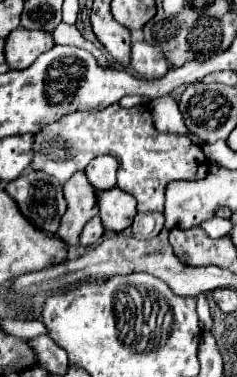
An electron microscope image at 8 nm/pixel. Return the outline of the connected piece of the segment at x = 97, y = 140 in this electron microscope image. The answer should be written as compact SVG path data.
M114 103L98 113L68 113L66 117L62 117L62 121L46 125L34 135L32 153L34 157L30 167L34 171L44 171L56 177L60 183L66 183L76 171L84 171L96 155L112 155L118 161L117 186L136 197L138 213L162 213L164 193L170 181L202 179L210 167L202 149L188 137L158 133L146 105L124 109Z

